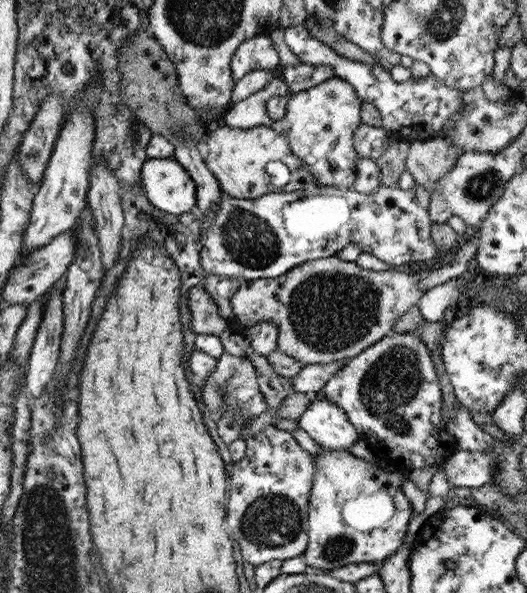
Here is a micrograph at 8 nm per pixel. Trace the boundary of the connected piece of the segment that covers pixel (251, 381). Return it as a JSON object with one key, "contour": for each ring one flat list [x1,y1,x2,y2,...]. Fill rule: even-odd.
{"contour":[[224,353,216,360,213,371,205,377,205,381,201,382,200,393,207,412,215,421,225,410,241,410,241,414,247,414,249,419,267,410,267,402,259,392,255,370,245,356,233,357]]}

